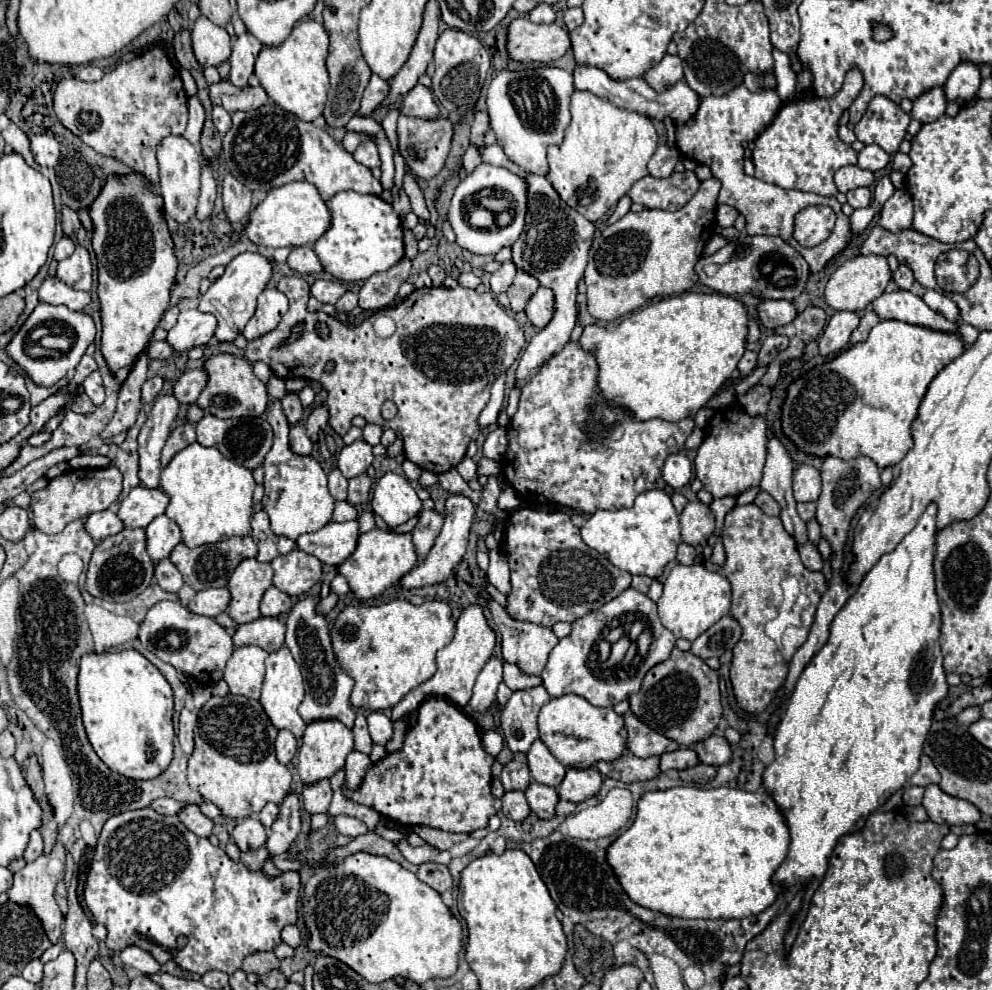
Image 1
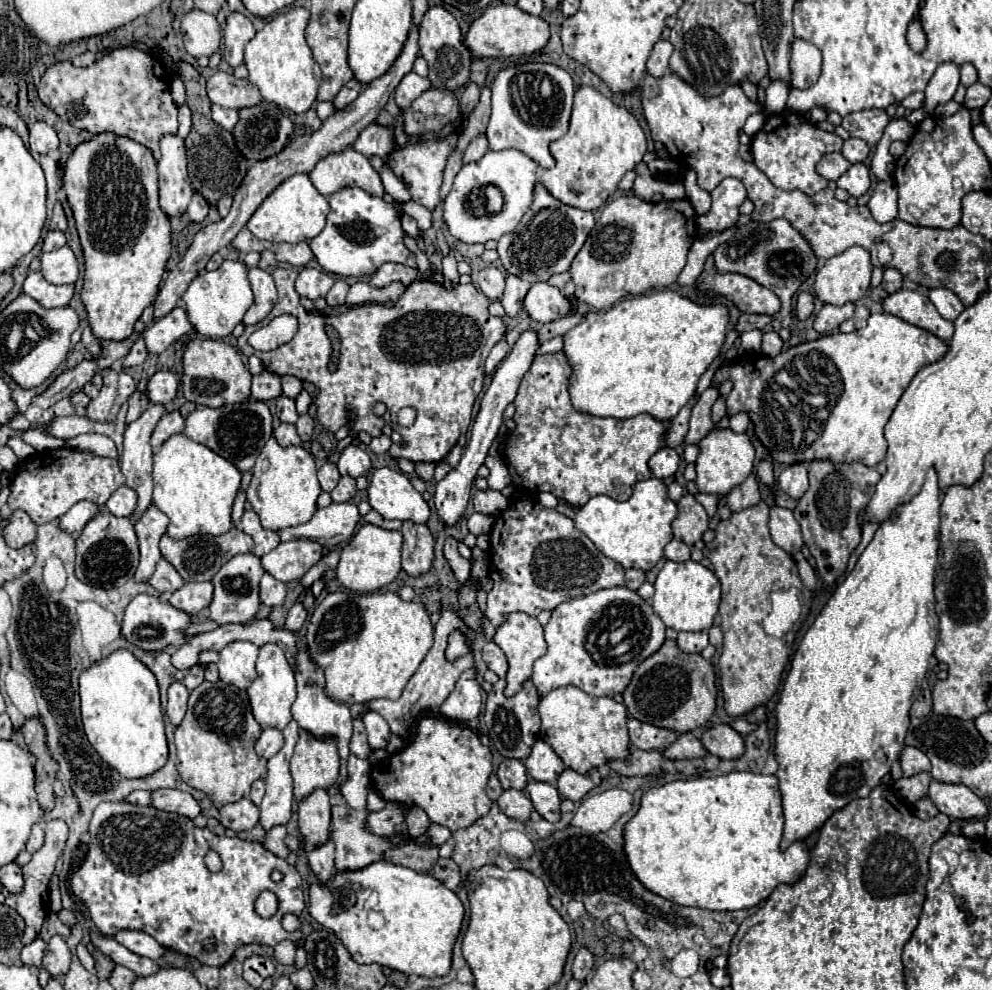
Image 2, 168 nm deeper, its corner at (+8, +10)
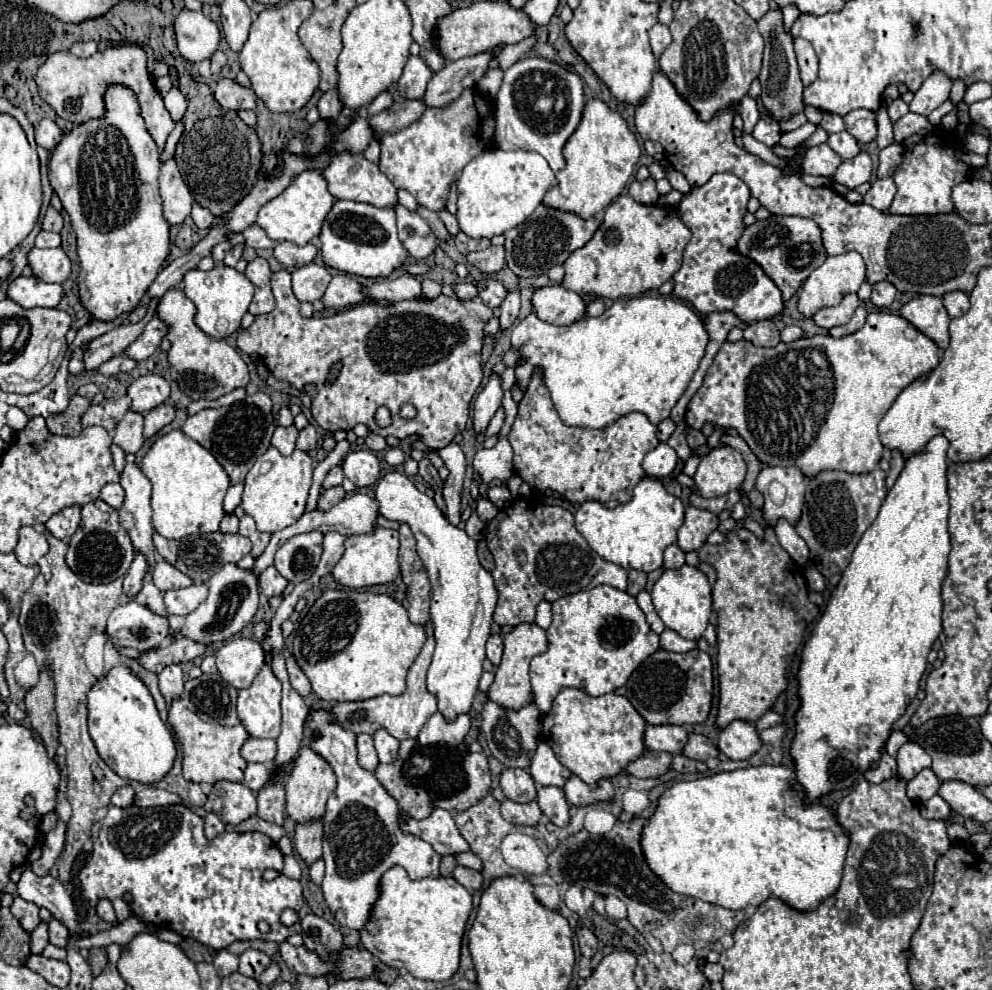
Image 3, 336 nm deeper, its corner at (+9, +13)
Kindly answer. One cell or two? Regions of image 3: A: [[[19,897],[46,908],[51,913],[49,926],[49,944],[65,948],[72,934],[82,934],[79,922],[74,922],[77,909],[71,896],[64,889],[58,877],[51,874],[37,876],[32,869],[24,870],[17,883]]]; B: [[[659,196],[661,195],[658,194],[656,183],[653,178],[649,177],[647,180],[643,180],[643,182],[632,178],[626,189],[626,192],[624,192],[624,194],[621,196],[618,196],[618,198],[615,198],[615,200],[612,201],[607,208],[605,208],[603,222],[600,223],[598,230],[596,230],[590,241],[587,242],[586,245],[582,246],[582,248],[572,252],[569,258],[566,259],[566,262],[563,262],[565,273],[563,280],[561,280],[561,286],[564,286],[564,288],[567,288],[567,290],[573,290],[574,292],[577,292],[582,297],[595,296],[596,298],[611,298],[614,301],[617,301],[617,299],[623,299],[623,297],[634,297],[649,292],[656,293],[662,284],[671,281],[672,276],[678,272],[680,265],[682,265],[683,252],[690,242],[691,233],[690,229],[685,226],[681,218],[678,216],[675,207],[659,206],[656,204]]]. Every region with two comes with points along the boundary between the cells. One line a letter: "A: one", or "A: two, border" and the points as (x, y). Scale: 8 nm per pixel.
A: two, border (51, 915), (61, 921), (71, 934)
B: two, border (625, 192), (641, 203), (655, 204)

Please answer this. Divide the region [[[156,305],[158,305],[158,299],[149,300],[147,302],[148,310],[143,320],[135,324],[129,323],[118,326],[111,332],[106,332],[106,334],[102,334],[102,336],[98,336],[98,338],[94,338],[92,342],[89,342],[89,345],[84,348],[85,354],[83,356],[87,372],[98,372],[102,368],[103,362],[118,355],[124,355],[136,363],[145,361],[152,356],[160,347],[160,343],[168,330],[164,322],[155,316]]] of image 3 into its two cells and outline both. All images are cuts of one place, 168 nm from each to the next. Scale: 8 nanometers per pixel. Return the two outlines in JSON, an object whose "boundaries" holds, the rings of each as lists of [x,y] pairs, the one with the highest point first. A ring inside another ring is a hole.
{"boundaries":[[[[158,299],[149,300],[147,302],[148,310],[143,320],[135,324],[118,326],[111,332],[106,332],[89,342],[89,345],[84,348],[83,356],[87,372],[98,372],[102,368],[103,362],[114,356],[122,355],[122,351],[142,334],[146,323],[155,316],[156,305],[158,305]]],[[[154,316],[146,323],[142,334],[122,351],[122,355],[134,360],[136,363],[145,361],[160,347],[167,330],[168,328],[164,325],[164,322]]]]}

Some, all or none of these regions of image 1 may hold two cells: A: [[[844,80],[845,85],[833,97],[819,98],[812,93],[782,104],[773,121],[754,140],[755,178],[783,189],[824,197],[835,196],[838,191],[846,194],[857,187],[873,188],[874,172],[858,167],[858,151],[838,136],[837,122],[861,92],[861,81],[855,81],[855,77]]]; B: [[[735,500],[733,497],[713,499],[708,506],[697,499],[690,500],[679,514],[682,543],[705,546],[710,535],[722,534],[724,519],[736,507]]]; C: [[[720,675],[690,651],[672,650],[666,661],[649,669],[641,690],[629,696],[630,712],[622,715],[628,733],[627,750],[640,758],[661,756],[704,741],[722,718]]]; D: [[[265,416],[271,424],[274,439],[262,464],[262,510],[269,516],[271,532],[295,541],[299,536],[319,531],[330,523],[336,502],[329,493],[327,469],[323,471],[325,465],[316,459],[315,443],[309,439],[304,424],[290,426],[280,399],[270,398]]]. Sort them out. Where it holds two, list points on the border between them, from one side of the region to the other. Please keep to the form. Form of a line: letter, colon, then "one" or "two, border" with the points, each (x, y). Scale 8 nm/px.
A: two, border (855, 165), (841, 166), (834, 173), (833, 182), (838, 190)
B: two, border (708, 506), (715, 520), (714, 533)
C: two, border (630, 712), (650, 728), (664, 734), (680, 746)
D: two, border (290, 426), (287, 435), (289, 447), (296, 454), (313, 455)

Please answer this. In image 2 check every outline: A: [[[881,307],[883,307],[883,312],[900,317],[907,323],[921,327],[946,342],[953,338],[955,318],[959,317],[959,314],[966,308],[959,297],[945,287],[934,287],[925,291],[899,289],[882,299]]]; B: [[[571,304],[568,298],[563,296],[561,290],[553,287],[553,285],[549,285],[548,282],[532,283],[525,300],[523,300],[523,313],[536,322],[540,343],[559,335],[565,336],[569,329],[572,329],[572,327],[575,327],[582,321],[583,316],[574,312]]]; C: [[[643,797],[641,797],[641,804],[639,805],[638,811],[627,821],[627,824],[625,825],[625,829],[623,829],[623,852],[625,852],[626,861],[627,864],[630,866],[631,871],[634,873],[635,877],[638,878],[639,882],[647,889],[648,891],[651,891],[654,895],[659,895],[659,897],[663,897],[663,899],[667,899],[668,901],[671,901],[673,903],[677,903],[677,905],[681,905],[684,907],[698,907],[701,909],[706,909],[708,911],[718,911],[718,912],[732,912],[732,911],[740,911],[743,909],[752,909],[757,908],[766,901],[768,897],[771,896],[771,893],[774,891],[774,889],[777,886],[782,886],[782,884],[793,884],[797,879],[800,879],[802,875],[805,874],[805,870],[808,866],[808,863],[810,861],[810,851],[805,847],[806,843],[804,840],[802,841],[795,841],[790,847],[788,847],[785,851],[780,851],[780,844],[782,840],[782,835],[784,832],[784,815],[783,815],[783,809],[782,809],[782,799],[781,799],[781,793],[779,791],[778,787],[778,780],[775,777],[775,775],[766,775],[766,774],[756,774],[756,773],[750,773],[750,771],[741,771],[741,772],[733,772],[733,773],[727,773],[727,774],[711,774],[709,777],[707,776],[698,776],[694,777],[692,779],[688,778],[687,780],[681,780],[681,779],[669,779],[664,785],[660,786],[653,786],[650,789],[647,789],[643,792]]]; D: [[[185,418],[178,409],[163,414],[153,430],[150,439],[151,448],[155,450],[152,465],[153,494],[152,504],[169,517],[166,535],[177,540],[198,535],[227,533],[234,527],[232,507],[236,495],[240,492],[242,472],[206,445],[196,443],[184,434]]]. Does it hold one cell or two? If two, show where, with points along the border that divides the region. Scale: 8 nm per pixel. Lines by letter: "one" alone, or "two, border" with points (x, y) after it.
A: two, border (925, 291), (924, 293), (936, 310), (943, 317), (953, 322)
B: two, border (572, 311), (554, 320), (537, 325)
C: one
D: two, border (183, 433), (171, 434), (156, 450)

